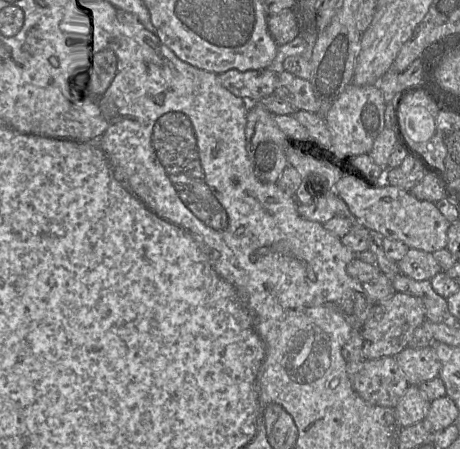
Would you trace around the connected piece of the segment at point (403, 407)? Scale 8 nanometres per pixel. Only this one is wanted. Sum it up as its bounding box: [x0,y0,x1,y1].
[395,385,430,428]

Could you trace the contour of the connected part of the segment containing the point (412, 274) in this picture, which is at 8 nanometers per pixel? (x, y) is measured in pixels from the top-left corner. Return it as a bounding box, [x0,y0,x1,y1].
[397,248,442,281]

